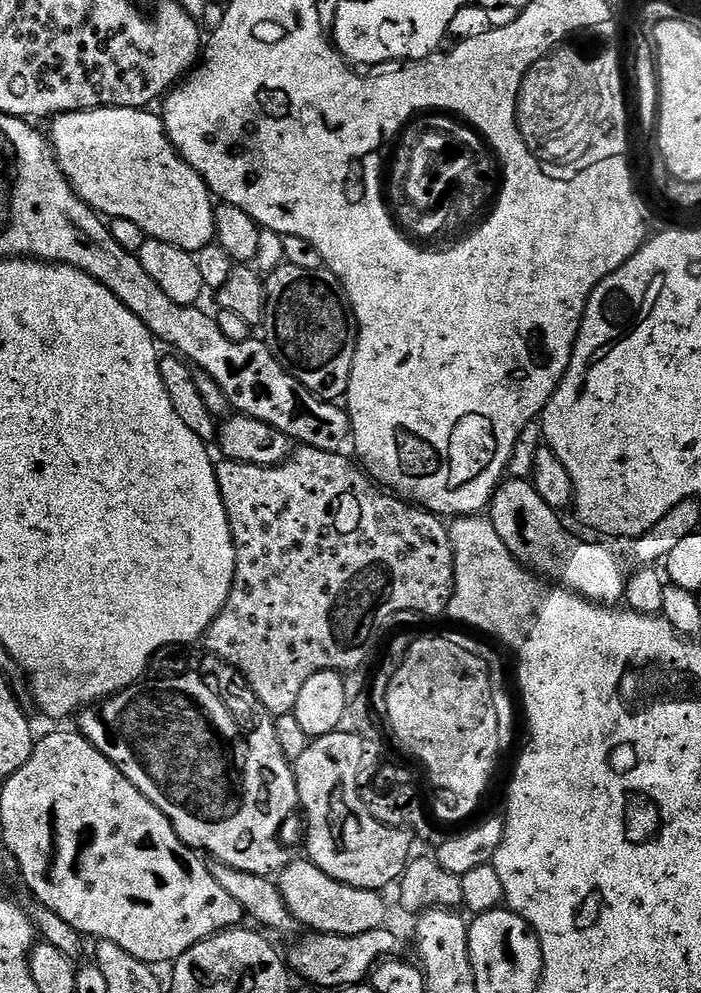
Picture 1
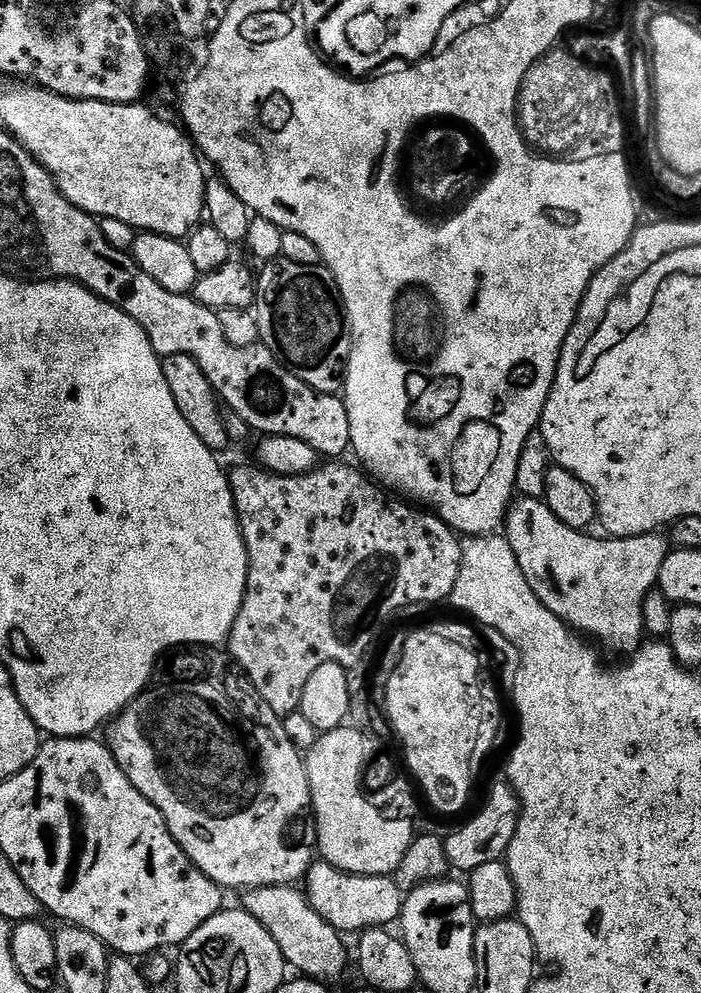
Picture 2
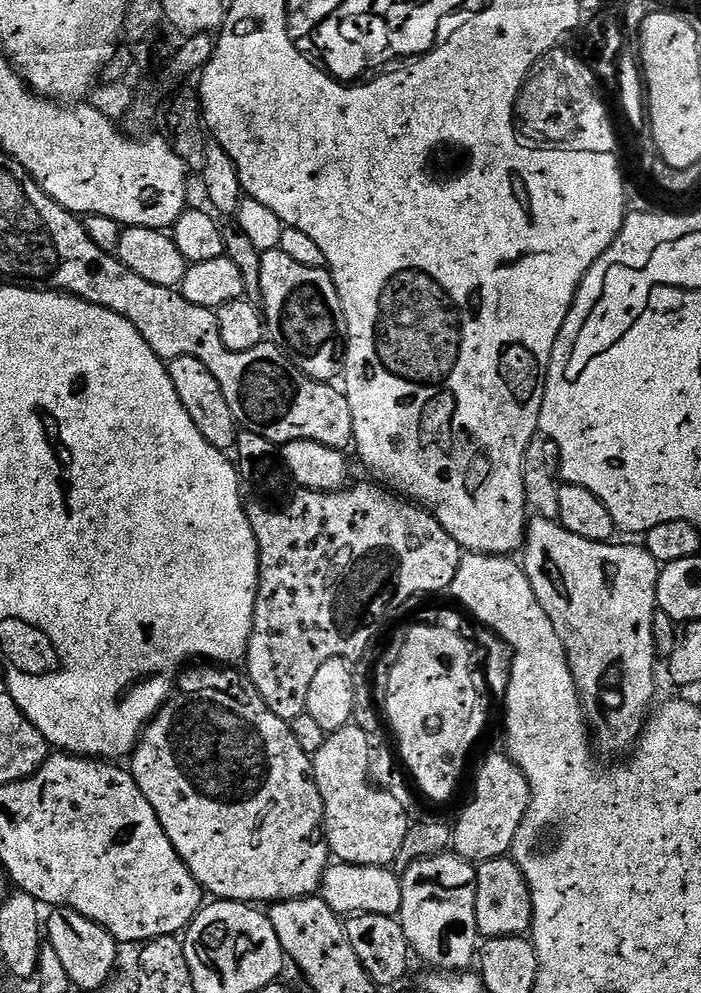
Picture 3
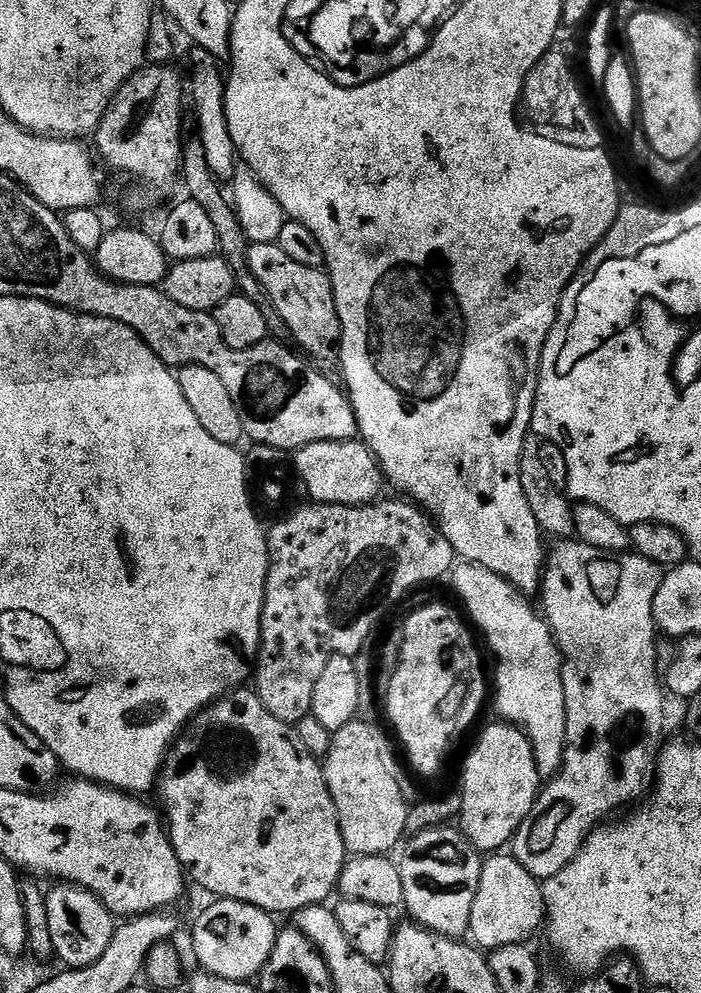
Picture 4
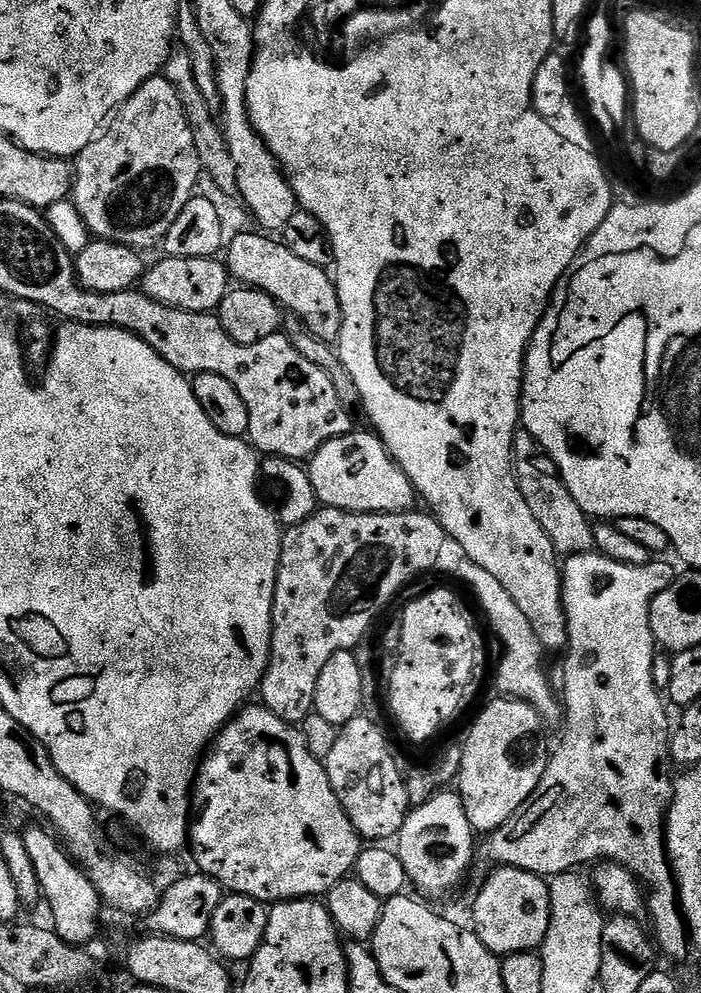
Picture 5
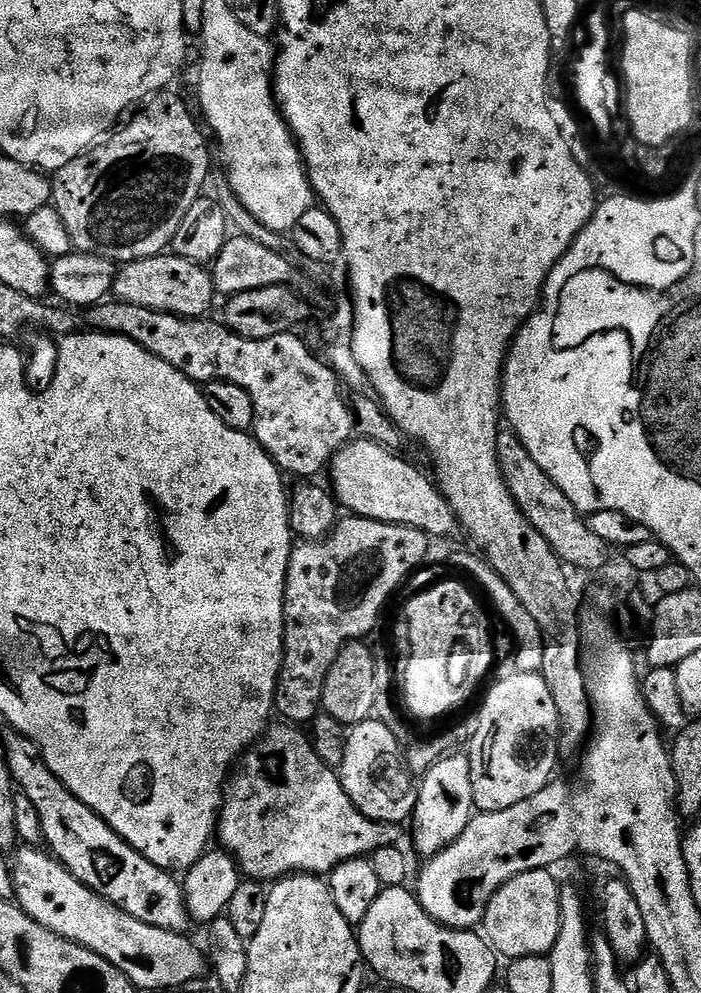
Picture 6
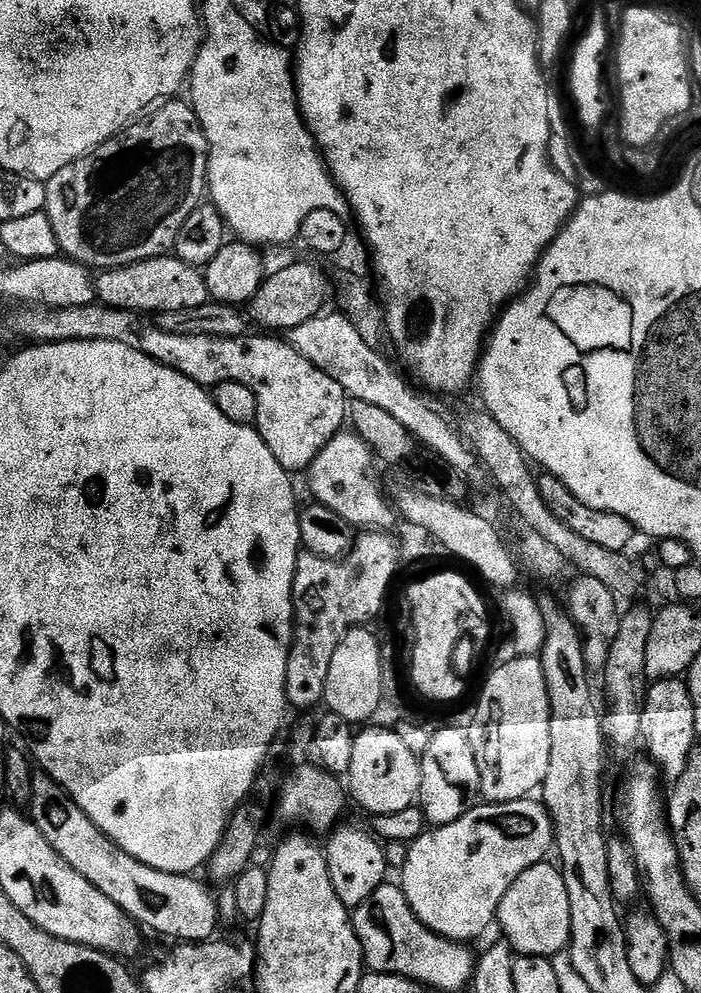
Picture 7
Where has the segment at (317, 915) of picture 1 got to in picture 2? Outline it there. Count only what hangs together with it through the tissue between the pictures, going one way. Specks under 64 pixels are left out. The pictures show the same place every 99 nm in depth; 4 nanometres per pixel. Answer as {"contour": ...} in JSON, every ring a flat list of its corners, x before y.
{"contour":[[313,862,306,877,310,906,341,934,359,934,369,928,392,926,404,910,405,893,392,876,355,876,323,862]]}

